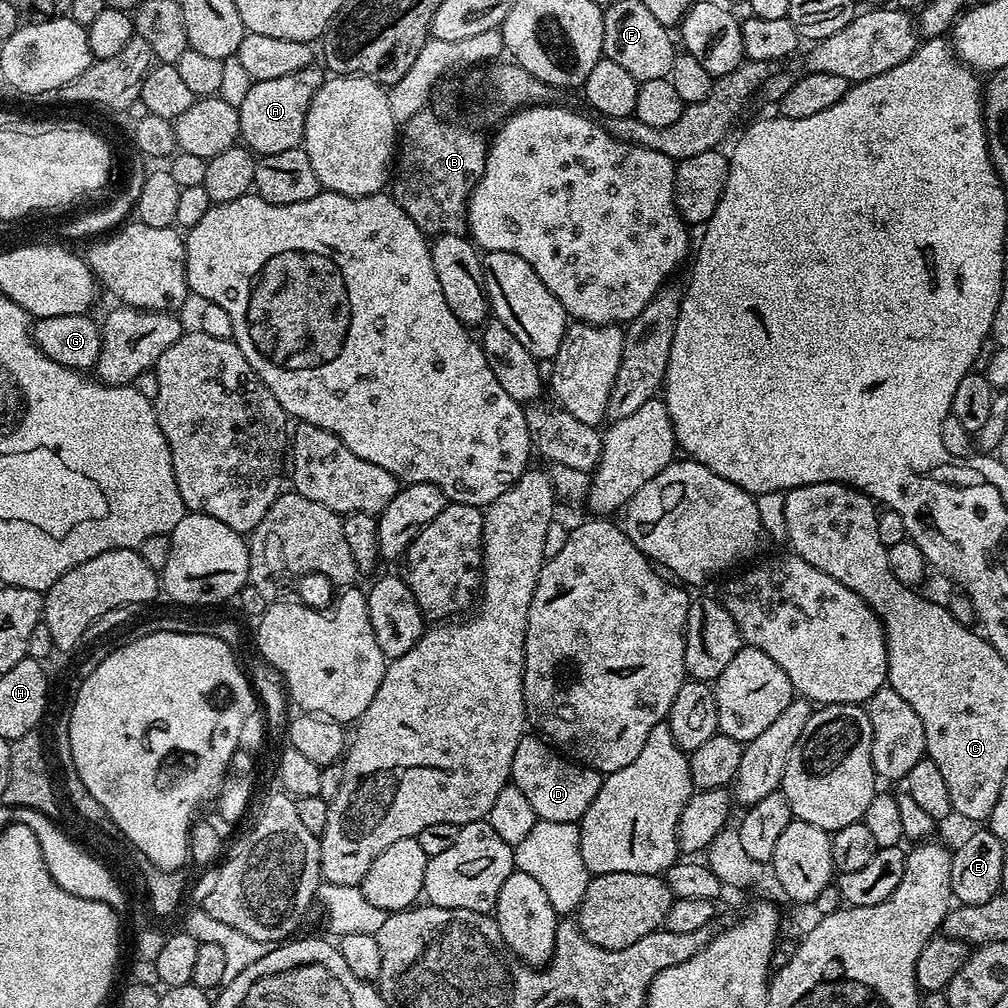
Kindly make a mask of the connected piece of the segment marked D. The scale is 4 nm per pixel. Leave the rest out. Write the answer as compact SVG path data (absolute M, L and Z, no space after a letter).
M525 734L518 742L518 750L514 750L511 783L526 794L541 820L576 824L590 810L590 802L594 802L603 781L601 773L569 760L539 735Z

